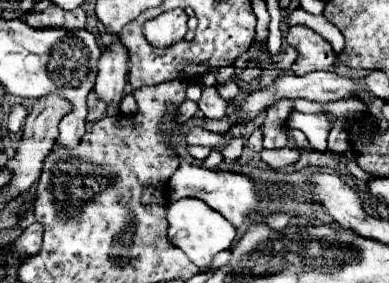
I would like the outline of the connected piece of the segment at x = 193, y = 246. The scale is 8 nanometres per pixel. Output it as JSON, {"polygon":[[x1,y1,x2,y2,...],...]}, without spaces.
{"polygon":[[191,197,171,201,167,207,167,219,169,219,169,241,173,243,173,247,181,249,197,267,205,267,219,251,229,249,235,241,235,227,201,199]]}

